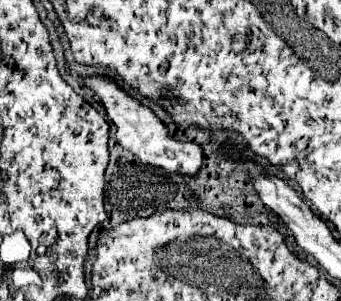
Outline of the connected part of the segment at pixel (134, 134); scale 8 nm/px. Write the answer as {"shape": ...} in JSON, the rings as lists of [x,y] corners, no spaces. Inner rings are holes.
{"shape":[[[90,77],[84,81],[84,85],[90,87],[96,93],[96,97],[100,99],[100,103],[106,107],[108,117],[118,127],[116,139],[124,149],[134,153],[142,163],[160,167],[166,173],[182,173],[182,175],[190,175],[190,177],[198,175],[200,165],[202,165],[202,149],[196,143],[182,143],[182,141],[176,141],[174,137],[170,137],[166,125],[144,103],[126,95],[110,79]]]}

